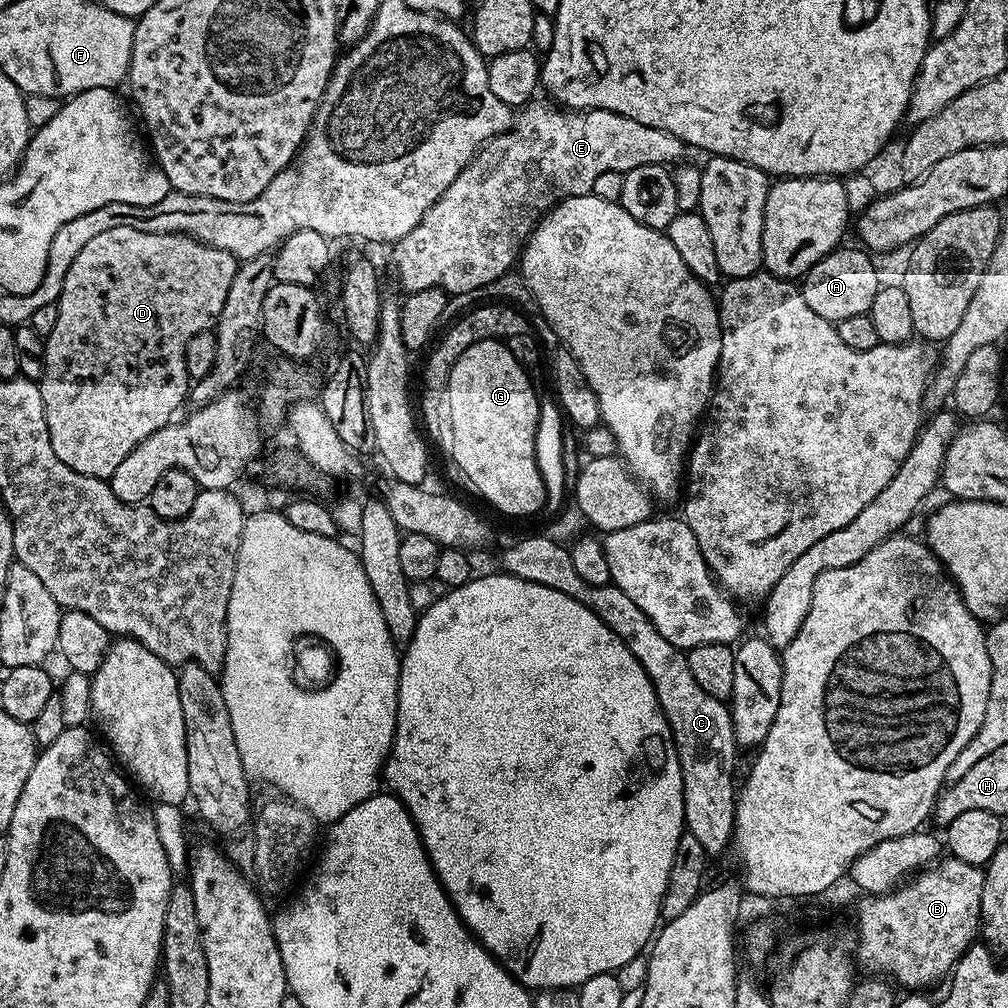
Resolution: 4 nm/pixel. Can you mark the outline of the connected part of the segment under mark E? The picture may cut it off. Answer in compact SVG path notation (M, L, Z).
M529 102L515 113L512 127L488 141L471 162L446 186L446 194L426 210L422 222L391 245L392 268L405 293L443 288L449 294L478 290L513 271L536 225L562 200L587 196L594 178L607 172L629 172L634 166L675 166L685 159L686 146L666 130L642 126L634 118L610 110L573 110L555 103Z

